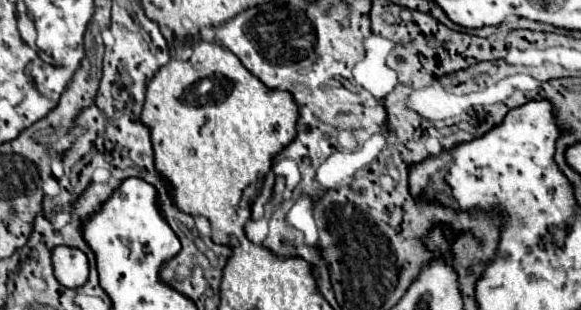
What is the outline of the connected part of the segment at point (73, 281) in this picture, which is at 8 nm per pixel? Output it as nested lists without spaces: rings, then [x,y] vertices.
[[[57,246],[55,252],[51,252],[51,264],[55,268],[55,278],[65,288],[79,288],[87,282],[89,264],[87,256],[81,250]]]

